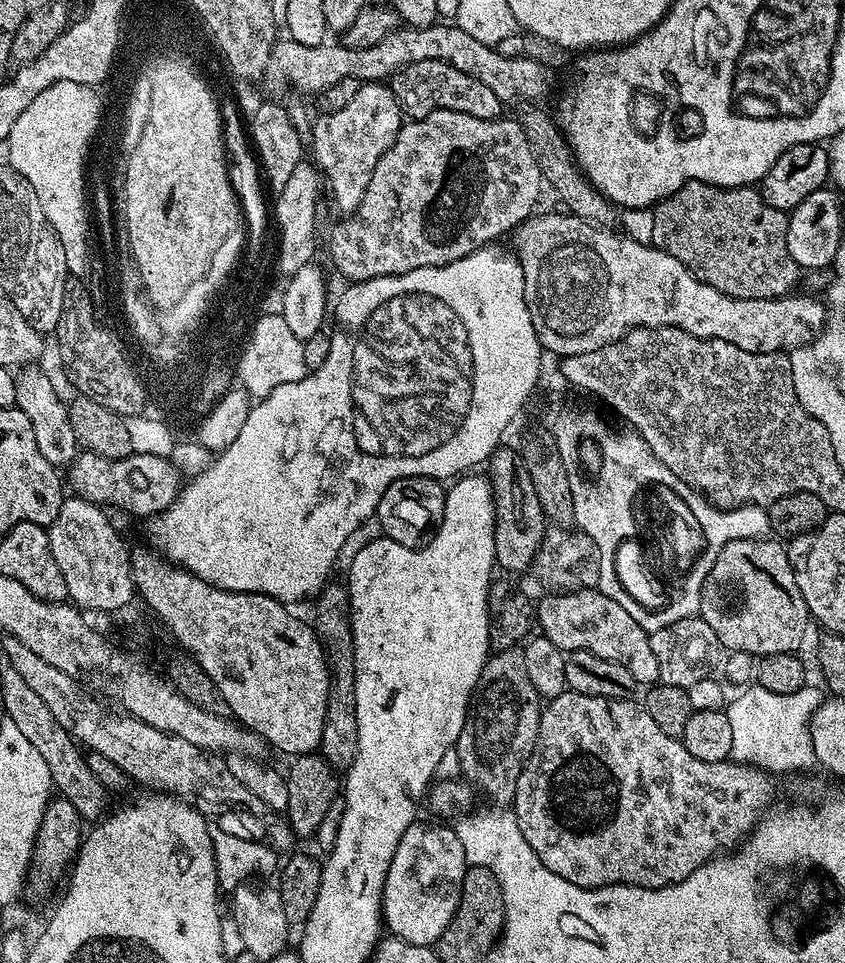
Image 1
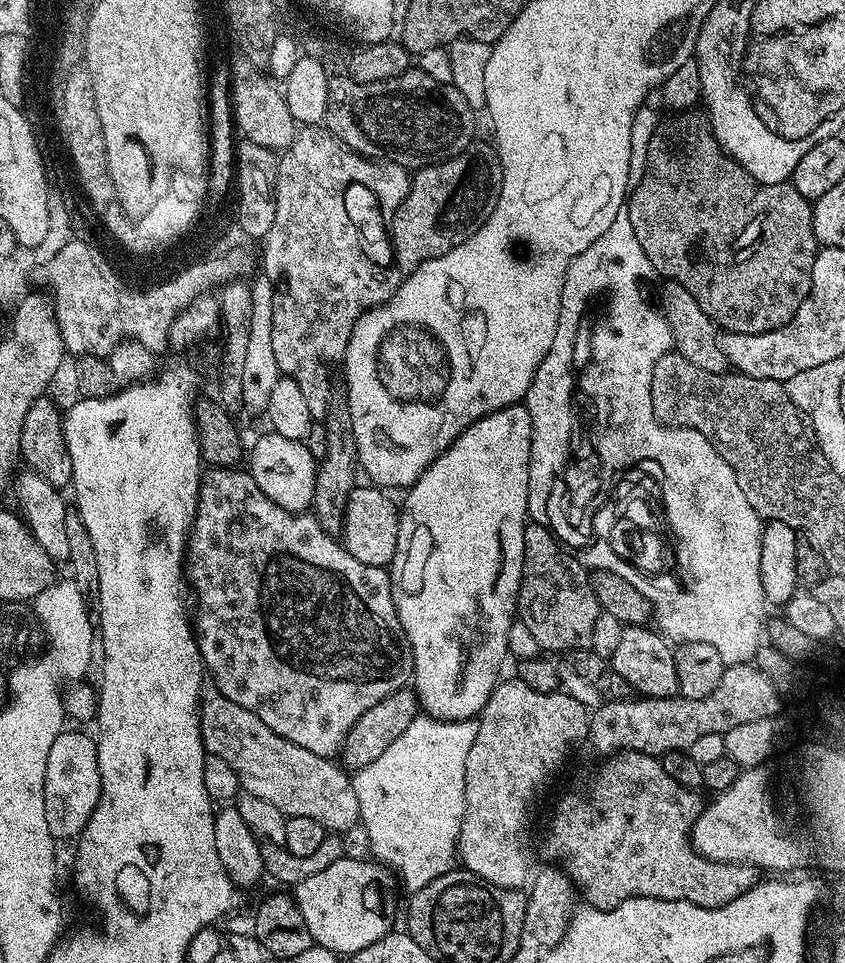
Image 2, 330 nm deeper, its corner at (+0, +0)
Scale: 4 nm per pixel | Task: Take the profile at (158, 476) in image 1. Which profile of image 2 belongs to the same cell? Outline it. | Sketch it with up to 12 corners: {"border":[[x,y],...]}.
{"border":[[251,471],[188,537],[215,691],[335,757],[405,687],[387,567]]}

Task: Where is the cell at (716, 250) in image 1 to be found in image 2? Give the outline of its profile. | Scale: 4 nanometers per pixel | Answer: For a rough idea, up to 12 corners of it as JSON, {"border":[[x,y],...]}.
{"border":[[703,111],[669,115],[626,200],[652,272],[724,332],[786,326],[813,201]]}

